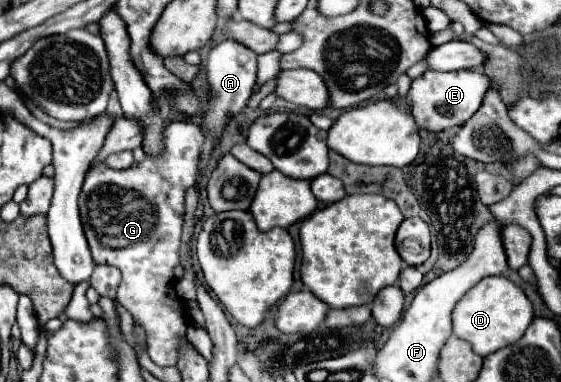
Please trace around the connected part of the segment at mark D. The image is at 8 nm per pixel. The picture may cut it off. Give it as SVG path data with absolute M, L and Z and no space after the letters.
M503 275L481 279L453 309L453 333L459 339L469 341L473 345L473 351L477 351L477 355L481 357L495 353L505 345L517 343L531 321L533 305L527 299L525 291Z

